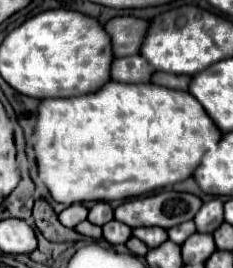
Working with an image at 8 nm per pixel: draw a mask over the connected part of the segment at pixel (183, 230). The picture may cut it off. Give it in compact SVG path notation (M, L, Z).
M185 222L185 224L179 224L177 228L169 228L167 230L169 240L173 240L175 244L183 244L193 232L195 232L195 224L193 222Z

